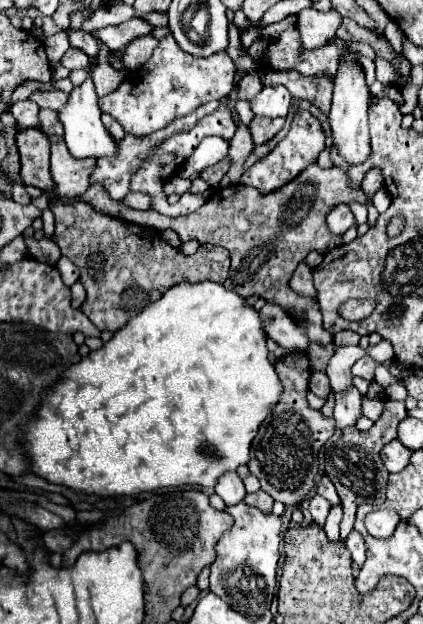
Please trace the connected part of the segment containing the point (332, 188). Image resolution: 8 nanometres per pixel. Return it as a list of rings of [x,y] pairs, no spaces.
[[[312,164],[294,180],[270,194],[262,194],[256,188],[244,184],[220,188],[212,192],[210,200],[202,208],[198,208],[190,216],[180,218],[168,218],[156,210],[134,210],[130,206],[124,206],[122,200],[108,200],[108,196],[104,196],[104,184],[92,184],[82,196],[63,197],[62,200],[66,203],[92,202],[94,208],[102,214],[122,216],[128,222],[152,226],[156,230],[172,228],[178,232],[182,242],[196,238],[200,240],[200,244],[226,248],[232,258],[230,276],[224,282],[226,288],[238,292],[244,298],[258,294],[264,296],[268,302],[278,302],[280,306],[288,308],[288,312],[292,312],[292,316],[296,316],[302,326],[308,328],[308,336],[312,342],[320,346],[332,344],[332,334],[322,326],[322,314],[318,304],[314,304],[310,298],[296,294],[290,288],[290,278],[308,252],[328,252],[342,244],[340,236],[328,232],[324,222],[326,214],[340,202],[366,202],[362,190],[348,188],[348,178],[340,168],[322,170],[318,164]]]

